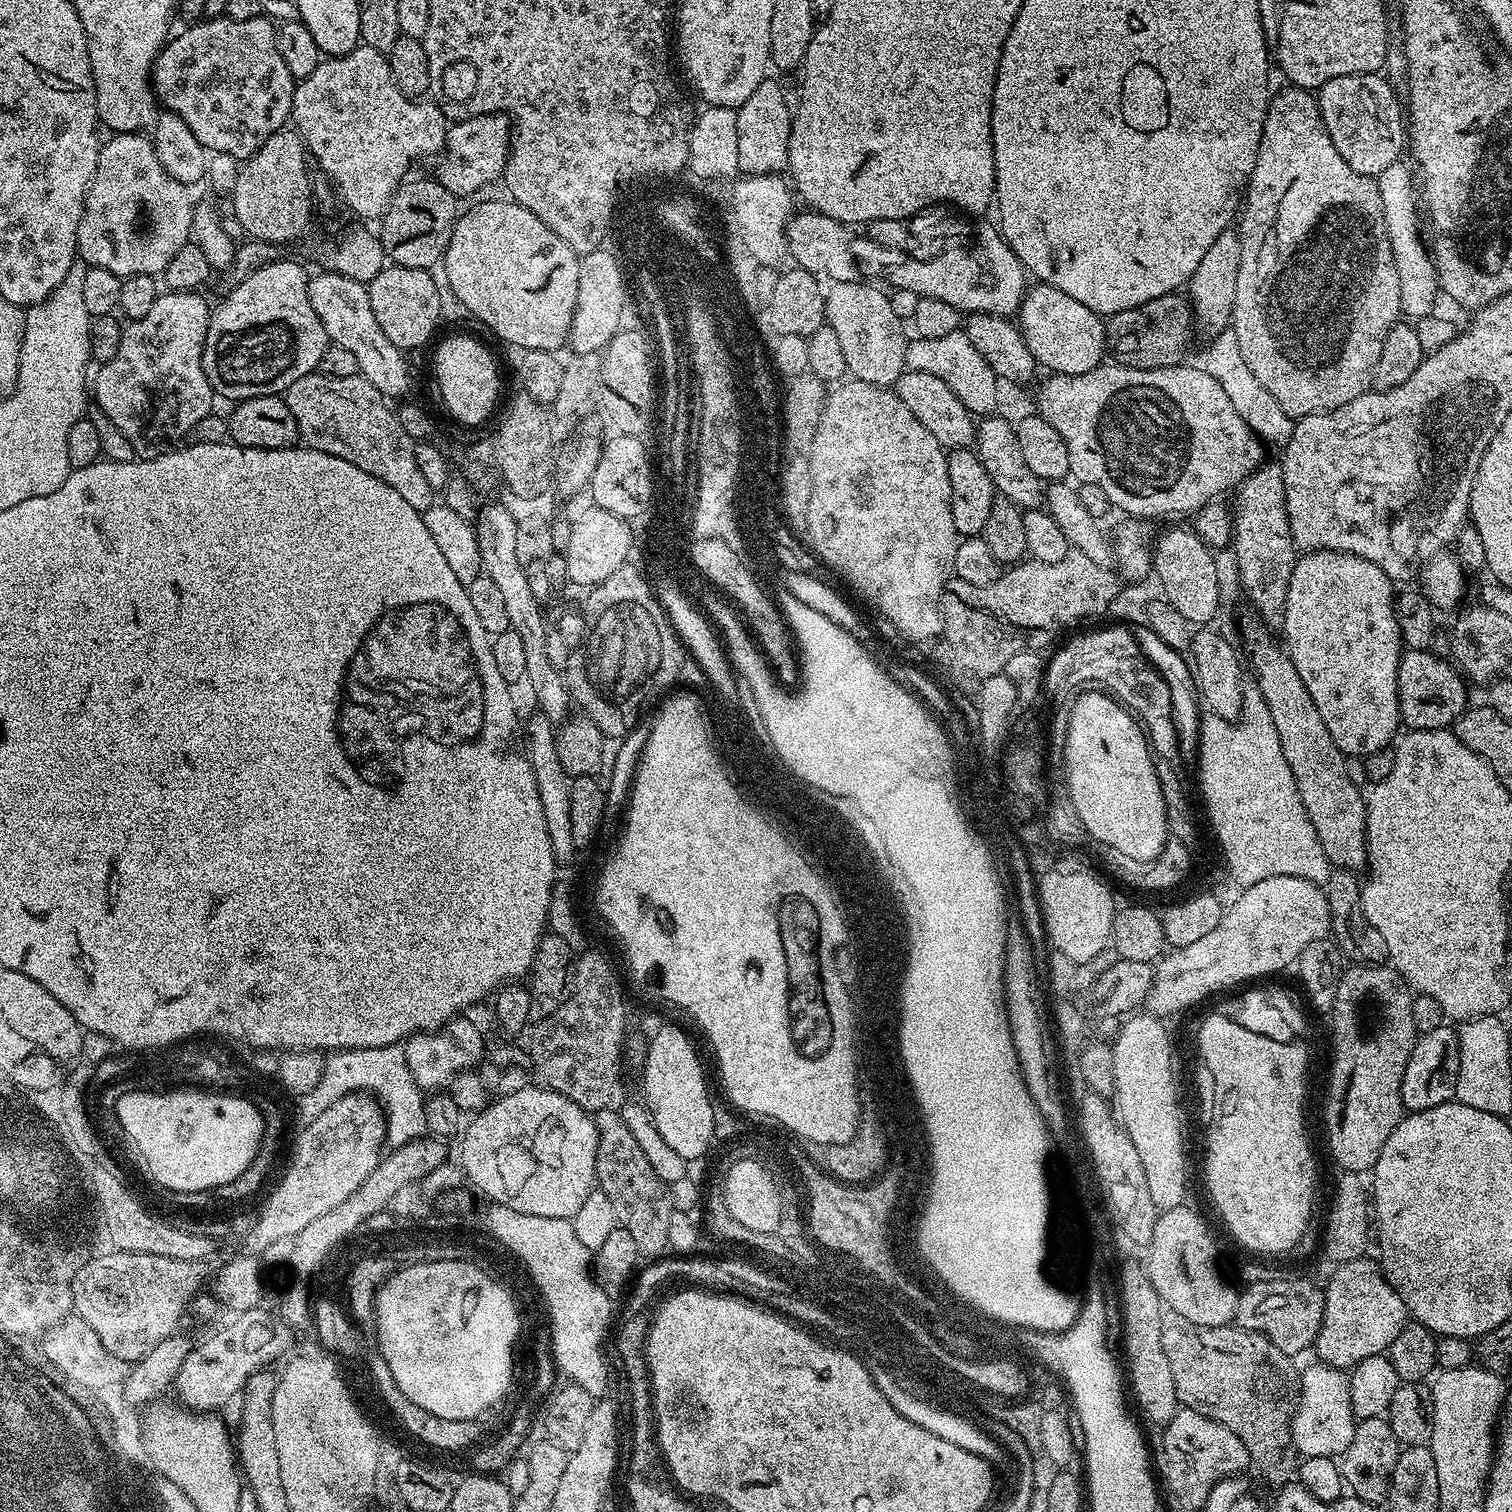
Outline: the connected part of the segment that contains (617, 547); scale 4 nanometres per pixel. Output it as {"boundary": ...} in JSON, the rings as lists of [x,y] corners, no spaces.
{"boundary":[[[588,506],[585,512],[577,514],[576,521],[572,520],[570,525],[569,546],[562,555],[569,581],[573,585],[581,584],[584,590],[591,589],[604,579],[610,578],[623,564],[629,563],[634,552],[632,526],[629,521],[610,514],[610,510]]]}

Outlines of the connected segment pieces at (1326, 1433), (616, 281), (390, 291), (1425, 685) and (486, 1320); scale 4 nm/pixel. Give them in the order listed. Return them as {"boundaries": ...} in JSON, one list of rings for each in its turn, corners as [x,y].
{"boundaries":[[[[1314,1362],[1301,1373],[1298,1397],[1291,1422],[1292,1445],[1303,1457],[1337,1459],[1349,1448],[1355,1434],[1357,1420],[1350,1406],[1349,1375],[1328,1364]]],[[[607,247],[595,248],[592,252],[583,253],[578,274],[578,300],[574,306],[574,318],[568,331],[567,347],[576,354],[588,354],[591,351],[601,351],[607,348],[608,343],[621,331],[620,319],[624,316],[624,299],[628,292],[624,289],[624,272],[620,264],[607,252]]],[[[385,266],[374,279],[367,281],[370,307],[378,325],[382,326],[390,342],[401,350],[423,349],[440,320],[440,292],[432,275],[431,271],[423,268]]],[[[1423,648],[1407,649],[1398,666],[1398,706],[1403,727],[1408,730],[1451,729],[1469,707],[1465,677],[1455,663],[1435,656],[1435,651]]],[[[422,1261],[409,1263],[409,1268],[401,1267],[392,1276],[389,1276],[375,1297],[376,1313],[376,1344],[386,1358],[386,1366],[390,1366],[390,1374],[394,1374],[394,1382],[414,1406],[422,1406],[422,1410],[430,1410],[430,1414],[438,1414],[438,1418],[450,1418],[451,1420],[472,1420],[474,1413],[484,1408],[484,1404],[490,1403],[495,1396],[500,1396],[502,1386],[508,1377],[508,1350],[509,1344],[517,1331],[516,1315],[510,1312],[510,1303],[507,1298],[502,1298],[494,1285],[486,1282],[484,1275],[474,1274],[463,1262],[450,1261]]]]}

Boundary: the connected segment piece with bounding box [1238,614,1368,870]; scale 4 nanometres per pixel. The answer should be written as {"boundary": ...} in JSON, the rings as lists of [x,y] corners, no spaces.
{"boundary":[[[1255,614],[1238,624],[1238,632],[1244,635],[1244,648],[1248,651],[1248,660],[1256,671],[1254,682],[1258,690],[1262,690],[1262,698],[1266,698],[1266,706],[1270,706],[1270,718],[1274,718],[1274,730],[1278,730],[1278,742],[1282,742],[1282,754],[1286,758],[1286,766],[1290,766],[1290,774],[1294,774],[1294,782],[1298,786],[1298,794],[1302,798],[1302,806],[1306,806],[1306,814],[1314,826],[1314,834],[1318,834],[1318,842],[1322,842],[1322,850],[1326,854],[1329,865],[1333,869],[1363,869],[1368,863],[1368,839],[1366,838],[1366,814],[1368,806],[1361,785],[1350,780],[1347,773],[1345,755],[1330,738],[1330,730],[1326,730],[1326,722],[1322,722],[1322,714],[1318,714],[1318,706],[1314,706],[1314,698],[1310,698],[1310,690],[1302,678],[1298,678],[1298,670],[1294,670],[1294,662],[1288,657],[1281,641],[1268,633],[1263,619]]]}

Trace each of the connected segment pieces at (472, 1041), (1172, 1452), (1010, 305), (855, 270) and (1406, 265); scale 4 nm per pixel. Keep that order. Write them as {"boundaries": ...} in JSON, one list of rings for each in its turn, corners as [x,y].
{"boundaries":[[[[461,1014],[454,1020],[448,1020],[441,1028],[434,1032],[416,1032],[403,1041],[402,1047],[406,1054],[406,1066],[410,1068],[410,1074],[414,1082],[422,1090],[444,1090],[460,1072],[467,1072],[475,1069],[480,1059],[484,1060],[486,1056],[486,1039],[482,1033],[476,1029],[476,1024],[472,1020],[467,1020],[467,1015]]],[[[1177,1407],[1174,1418],[1163,1425],[1162,1432],[1159,1479],[1168,1476],[1168,1488],[1176,1492],[1176,1500],[1180,1500],[1180,1504],[1188,1504],[1188,1509],[1196,1507],[1201,1501],[1208,1504],[1212,1491],[1220,1481],[1239,1477],[1236,1476],[1239,1472],[1250,1468],[1248,1451],[1246,1446],[1242,1446],[1242,1438],[1238,1438],[1234,1430],[1194,1410]]],[[[995,223],[984,224],[980,230],[978,228],[978,236],[982,246],[975,245],[971,256],[956,252],[930,264],[909,265],[891,273],[893,285],[902,290],[914,290],[914,294],[921,297],[950,302],[950,306],[957,308],[961,314],[989,312],[995,316],[1015,317],[1024,300],[1026,269]]],[[[811,210],[804,212],[795,213],[787,226],[788,254],[790,258],[794,258],[793,263],[797,267],[814,273],[817,278],[825,278],[827,275],[833,283],[856,281],[862,277],[870,278],[870,275],[881,270],[886,256],[888,257],[887,249],[868,236],[862,236],[858,241],[851,233],[853,231],[836,219]]],[[[1403,159],[1395,160],[1390,166],[1386,166],[1386,170],[1382,170],[1382,174],[1376,177],[1376,185],[1378,192],[1382,194],[1382,214],[1386,218],[1386,230],[1390,238],[1390,246],[1394,254],[1394,266],[1398,270],[1398,286],[1400,287],[1400,310],[1405,317],[1413,316],[1419,318],[1421,316],[1433,315],[1436,304],[1436,295],[1441,295],[1440,280],[1436,276],[1436,262],[1432,259],[1432,253],[1429,245],[1420,237],[1420,216],[1422,220],[1422,212],[1416,209],[1416,200],[1418,204],[1418,184],[1414,179],[1414,172],[1404,165]]]]}

